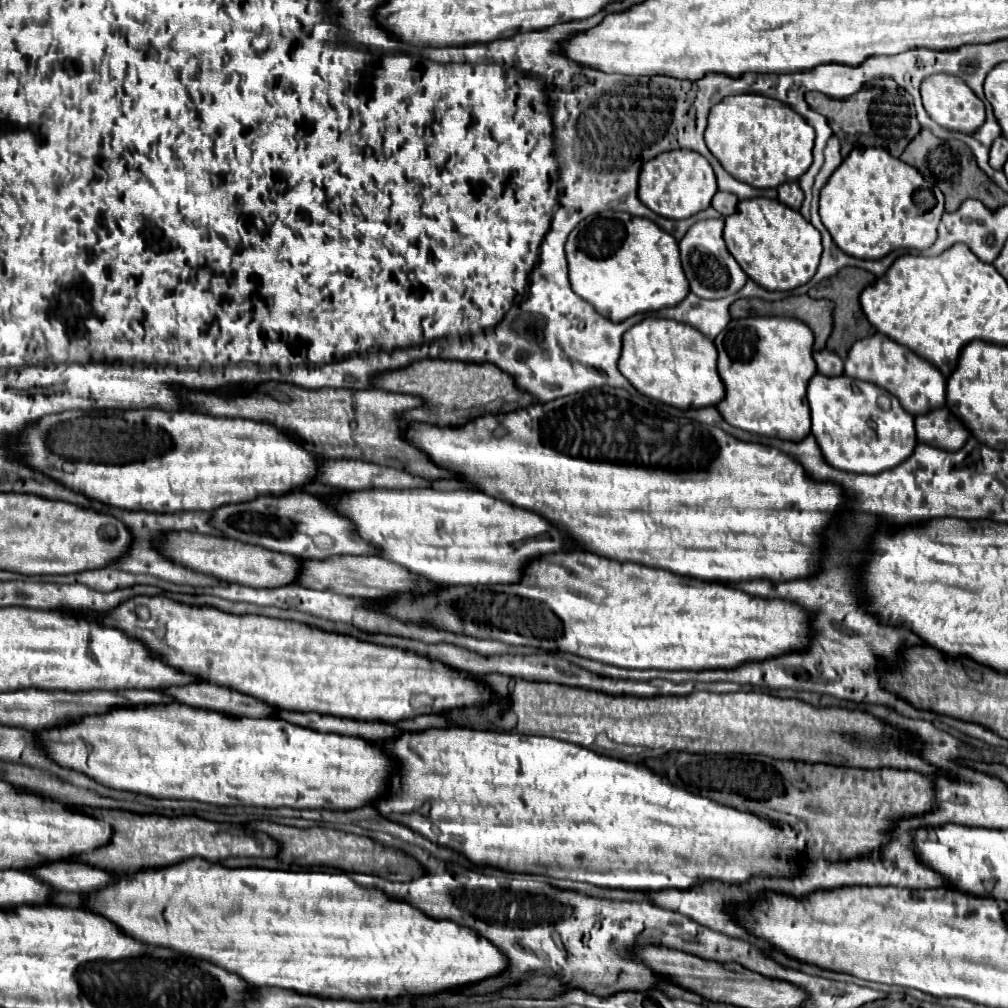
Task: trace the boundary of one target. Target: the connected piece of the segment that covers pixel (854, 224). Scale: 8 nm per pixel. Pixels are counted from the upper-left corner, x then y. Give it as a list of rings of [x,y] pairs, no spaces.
[[[864,147],[854,149],[842,165],[832,173],[820,191],[820,217],[834,243],[856,259],[882,259],[894,249],[928,249],[936,241],[936,227],[944,211],[944,201],[938,201],[932,185],[908,163],[888,155],[884,149]]]

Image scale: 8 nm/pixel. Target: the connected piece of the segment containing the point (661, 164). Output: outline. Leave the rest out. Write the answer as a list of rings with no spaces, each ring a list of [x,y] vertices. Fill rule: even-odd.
[[[668,151],[650,159],[640,173],[638,197],[656,215],[666,219],[688,219],[710,207],[716,187],[716,175],[710,163],[696,151]]]

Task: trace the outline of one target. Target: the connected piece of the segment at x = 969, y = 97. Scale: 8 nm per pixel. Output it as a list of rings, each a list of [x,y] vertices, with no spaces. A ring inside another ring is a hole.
[[[932,75],[922,81],[922,101],[930,119],[948,131],[958,131],[964,135],[974,135],[986,121],[984,103],[974,95],[974,91],[956,75]]]

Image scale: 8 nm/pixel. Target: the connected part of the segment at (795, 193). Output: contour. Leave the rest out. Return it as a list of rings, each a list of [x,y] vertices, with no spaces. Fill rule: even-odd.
[[[788,181],[788,183],[784,183],[784,185],[778,187],[778,199],[784,205],[788,205],[788,207],[792,207],[792,209],[798,211],[800,205],[802,205],[804,193],[802,193],[802,189],[800,189],[800,185],[796,181]]]

